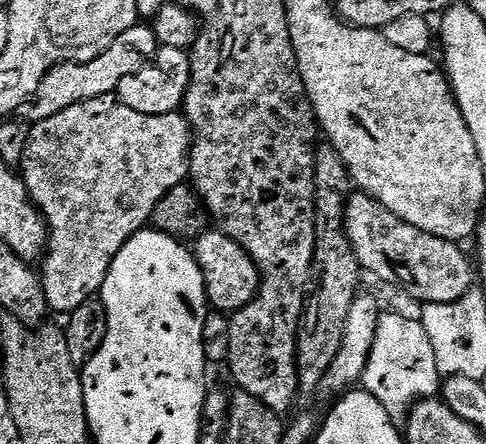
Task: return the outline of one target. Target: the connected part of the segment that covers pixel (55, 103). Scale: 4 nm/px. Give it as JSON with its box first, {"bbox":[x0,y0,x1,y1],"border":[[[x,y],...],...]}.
{"bbox":[25,25,160,125],"border":[[[147,25],[125,29],[125,33],[121,33],[121,37],[117,37],[117,41],[113,41],[113,45],[109,45],[109,49],[93,61],[61,63],[58,67],[52,67],[25,104],[26,122],[34,125],[45,121],[45,117],[53,117],[53,113],[61,113],[61,109],[69,109],[69,105],[102,95],[115,95],[125,77],[137,73],[156,58],[160,45],[155,39],[155,32],[150,26],[143,26]]]}

